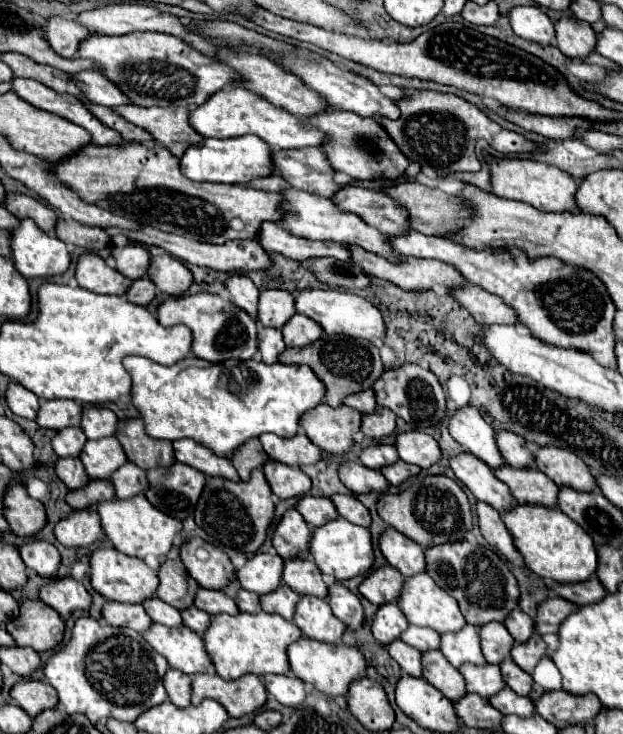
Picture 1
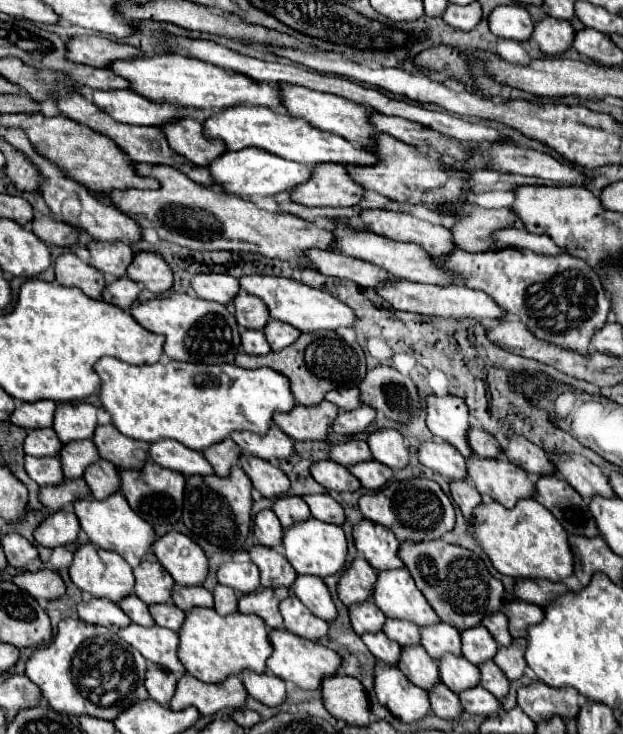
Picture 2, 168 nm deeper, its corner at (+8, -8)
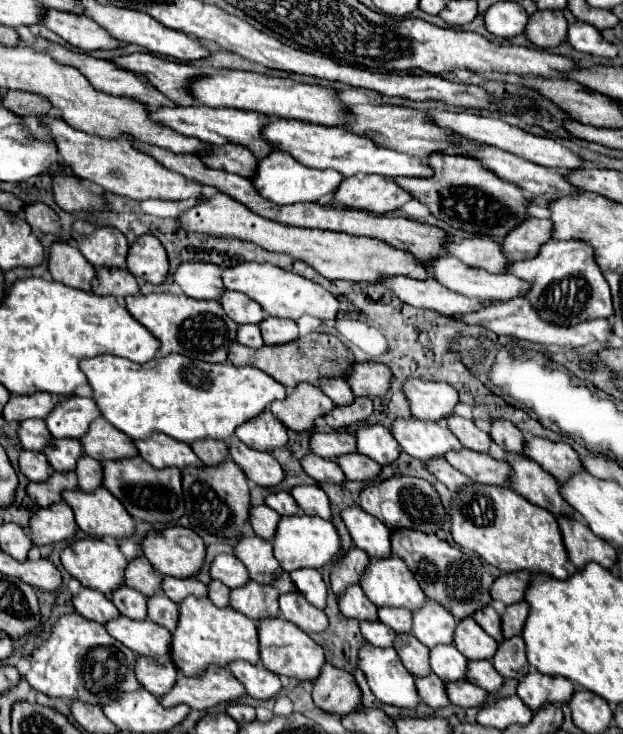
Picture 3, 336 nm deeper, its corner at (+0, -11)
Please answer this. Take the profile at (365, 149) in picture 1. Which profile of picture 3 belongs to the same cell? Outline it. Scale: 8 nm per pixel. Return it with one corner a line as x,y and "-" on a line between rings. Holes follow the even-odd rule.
432,154
428,156
428,164
434,170
432,178
394,178
394,182
426,204
438,220
470,234
504,238
516,224
520,224
520,220
524,220
524,216
528,216
532,200
514,184
492,176
492,172
488,172
484,164
478,164
478,160
468,156

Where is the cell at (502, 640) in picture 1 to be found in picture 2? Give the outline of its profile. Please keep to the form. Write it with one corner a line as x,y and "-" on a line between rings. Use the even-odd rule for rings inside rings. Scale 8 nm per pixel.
482,625
462,631
462,655
470,663
482,665
484,661
494,657
496,649
498,649
496,641
492,641
488,629
484,629

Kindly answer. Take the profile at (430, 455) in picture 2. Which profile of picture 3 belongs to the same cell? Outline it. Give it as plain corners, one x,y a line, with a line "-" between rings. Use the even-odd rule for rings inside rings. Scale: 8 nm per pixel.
396,418
392,424
392,436
404,452
412,458
428,460
430,456
444,456
448,450
460,450
462,444
440,422
424,422
418,418

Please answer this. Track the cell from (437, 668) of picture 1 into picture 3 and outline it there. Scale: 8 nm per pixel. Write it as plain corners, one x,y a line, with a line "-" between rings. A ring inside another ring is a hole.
398,634
394,650
398,652
402,664
412,676
426,676
430,672
430,664
428,664
430,650
424,644
420,644
420,640
416,640
412,634
408,636

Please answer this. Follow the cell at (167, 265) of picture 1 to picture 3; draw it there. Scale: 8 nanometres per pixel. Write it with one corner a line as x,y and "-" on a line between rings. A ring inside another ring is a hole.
138,236
130,244
126,268
134,276
142,276
150,284
162,284
168,276
170,264
164,246
154,236

